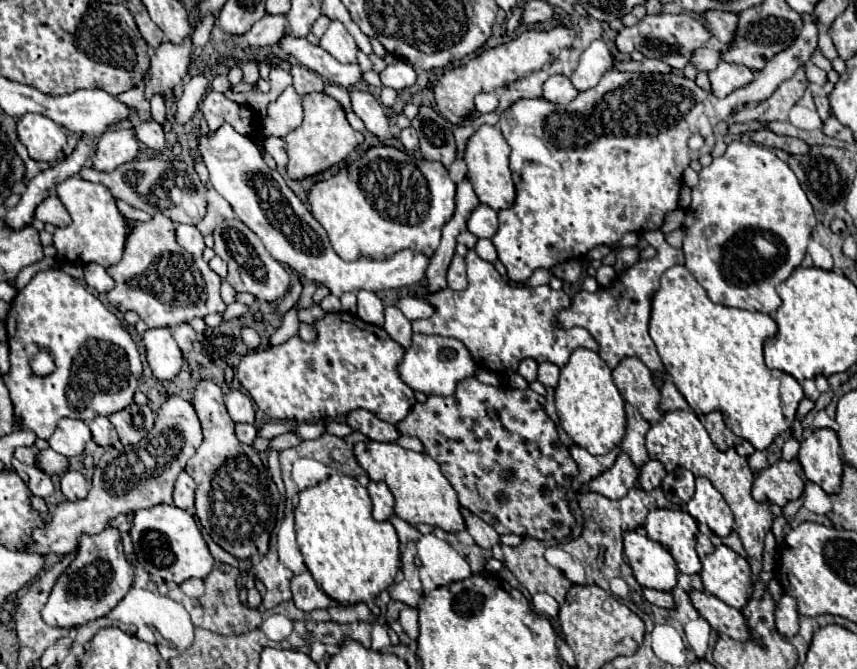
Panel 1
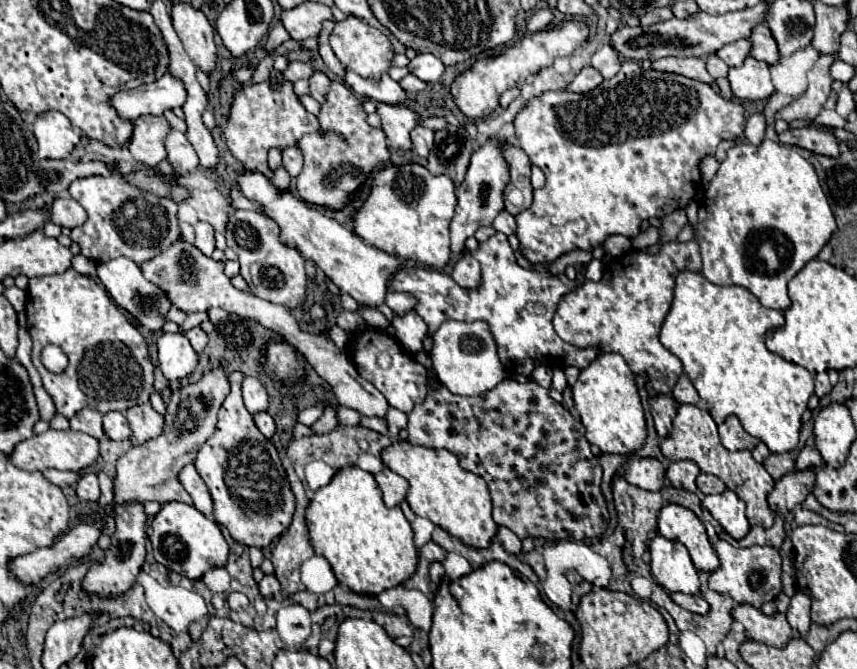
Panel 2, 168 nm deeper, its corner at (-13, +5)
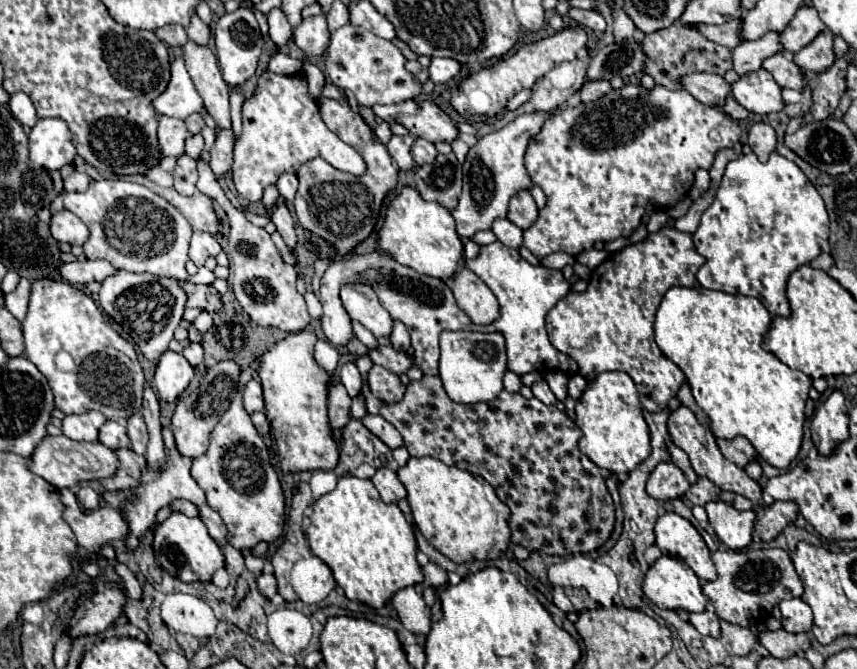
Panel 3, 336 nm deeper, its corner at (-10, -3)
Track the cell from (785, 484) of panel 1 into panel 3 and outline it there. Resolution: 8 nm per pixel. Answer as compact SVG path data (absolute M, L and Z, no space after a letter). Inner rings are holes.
M780 500L780 502L770 504L770 506L764 510L762 518L756 520L754 530L760 534L760 538L762 538L764 542L770 542L770 540L774 540L788 524L792 524L792 522L796 520L796 516L798 516L798 506L796 506L794 502L788 502L788 500L784 502L784 500Z

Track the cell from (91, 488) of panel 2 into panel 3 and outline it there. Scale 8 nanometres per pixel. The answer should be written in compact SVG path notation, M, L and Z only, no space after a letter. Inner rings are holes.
M82 486L82 488L78 490L76 498L78 498L78 502L80 502L86 510L96 510L96 508L100 506L100 498L98 498L98 494L96 494L90 486Z

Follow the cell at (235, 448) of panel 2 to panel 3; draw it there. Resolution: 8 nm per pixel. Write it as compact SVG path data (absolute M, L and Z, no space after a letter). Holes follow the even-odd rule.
M240 392L232 398L230 408L212 430L206 454L194 458L192 478L206 492L210 508L222 516L228 528L228 544L238 550L250 550L258 542L272 544L280 538L286 508L284 494L278 474L270 462L268 448L260 434L254 430L254 424L242 406Z

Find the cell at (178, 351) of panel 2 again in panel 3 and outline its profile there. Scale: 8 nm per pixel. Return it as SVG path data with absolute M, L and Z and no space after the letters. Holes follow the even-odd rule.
M166 350L154 370L154 386L158 390L158 396L166 402L174 402L190 384L194 378L194 368L186 358L178 352Z

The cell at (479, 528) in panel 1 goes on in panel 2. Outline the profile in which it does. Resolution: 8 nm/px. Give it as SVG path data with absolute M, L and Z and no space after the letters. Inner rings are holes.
M499 528L497 538L505 546L507 552L511 552L511 554L519 554L521 552L521 540L509 528Z

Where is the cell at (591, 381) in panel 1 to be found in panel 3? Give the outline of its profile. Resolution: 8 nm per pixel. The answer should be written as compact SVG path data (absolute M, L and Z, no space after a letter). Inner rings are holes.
M602 372L576 400L576 424L582 430L580 452L608 472L630 472L650 454L650 430L642 416L638 390L626 372Z

